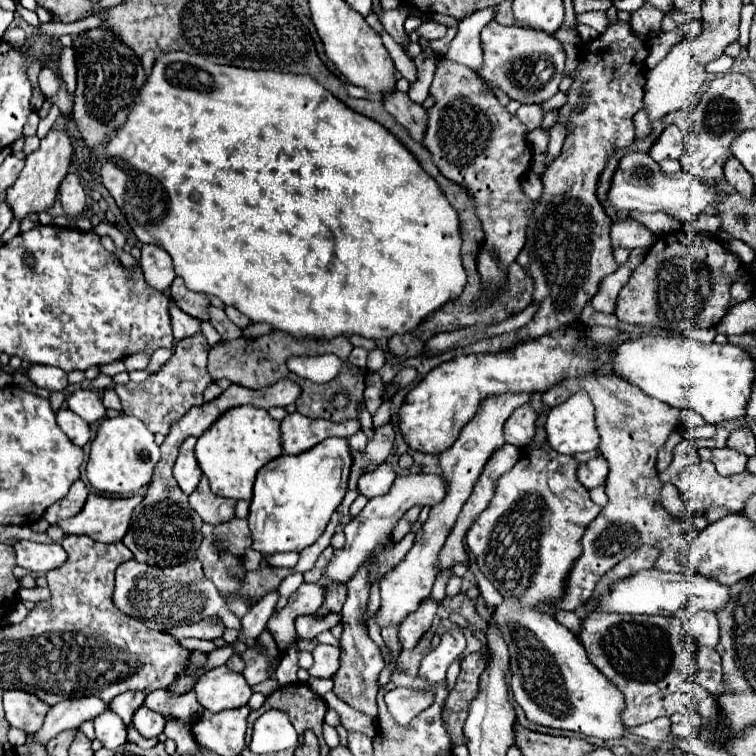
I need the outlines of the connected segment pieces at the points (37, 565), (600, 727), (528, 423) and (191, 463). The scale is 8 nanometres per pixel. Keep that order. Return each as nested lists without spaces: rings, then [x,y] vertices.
[[[18,542],[14,546],[16,550],[16,562],[18,566],[36,572],[36,574],[46,574],[58,566],[62,566],[68,558],[64,548],[56,542],[52,544],[38,544],[38,542]]]
[[[548,444],[538,450],[524,450],[526,452],[518,464],[496,482],[496,492],[490,506],[476,518],[466,534],[466,544],[476,558],[480,572],[504,596],[504,604],[496,606],[494,618],[502,626],[504,638],[510,646],[510,688],[514,700],[524,708],[528,720],[536,724],[572,730],[600,740],[624,738],[626,726],[620,718],[624,712],[624,694],[620,694],[620,690],[616,690],[616,686],[612,686],[612,682],[608,682],[608,678],[604,678],[604,674],[592,666],[572,630],[558,624],[550,614],[534,610],[538,602],[554,606],[556,598],[560,598],[564,592],[568,568],[572,568],[574,560],[580,556],[580,538],[586,526],[598,516],[602,506],[594,504],[588,490],[578,482],[578,464],[572,456],[558,454]]]
[[[530,404],[516,408],[504,424],[506,442],[514,444],[518,448],[528,446],[534,436],[534,420],[536,420],[536,412],[530,408]]]
[[[186,438],[184,444],[180,446],[180,454],[174,464],[174,478],[184,494],[192,494],[202,476],[194,456],[194,444],[196,444],[196,438]]]

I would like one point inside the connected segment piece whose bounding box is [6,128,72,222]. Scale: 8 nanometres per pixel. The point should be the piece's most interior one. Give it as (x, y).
(35, 191)

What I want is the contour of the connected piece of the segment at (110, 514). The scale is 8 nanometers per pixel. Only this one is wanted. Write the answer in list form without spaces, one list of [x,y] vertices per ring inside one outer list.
[[[90,494],[76,516],[60,520],[56,526],[60,526],[64,534],[86,534],[104,544],[120,542],[128,530],[132,510],[140,504],[140,500],[142,496],[106,498]]]

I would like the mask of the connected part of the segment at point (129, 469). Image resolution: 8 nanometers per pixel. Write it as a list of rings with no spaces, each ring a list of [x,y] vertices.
[[[120,414],[116,418],[106,418],[100,422],[96,438],[90,446],[90,458],[86,464],[86,476],[92,488],[106,494],[126,496],[138,492],[150,484],[152,470],[160,460],[160,446],[154,442],[154,434],[136,416]]]

